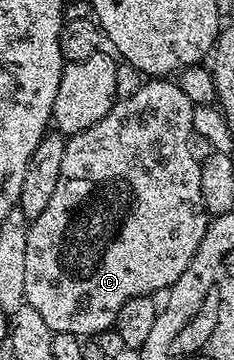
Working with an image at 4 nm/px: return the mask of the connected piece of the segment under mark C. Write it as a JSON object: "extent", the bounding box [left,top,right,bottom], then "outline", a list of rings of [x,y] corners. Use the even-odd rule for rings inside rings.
{"extent":[24,77,210,337],"outline":[[[153,77],[142,82],[141,88],[131,97],[118,99],[113,108],[103,117],[103,121],[95,121],[91,129],[83,129],[83,133],[70,135],[65,140],[63,153],[63,169],[59,177],[59,185],[55,185],[55,193],[47,209],[39,213],[28,224],[27,262],[24,264],[24,302],[35,309],[47,321],[47,325],[55,333],[71,333],[78,337],[96,337],[101,331],[112,328],[119,317],[119,309],[127,305],[127,301],[142,297],[153,297],[173,286],[179,277],[183,277],[183,269],[191,265],[195,253],[199,249],[199,241],[203,241],[203,233],[209,228],[210,213],[206,211],[203,192],[200,189],[201,163],[193,156],[193,109],[194,104],[181,86],[169,77]]]}

